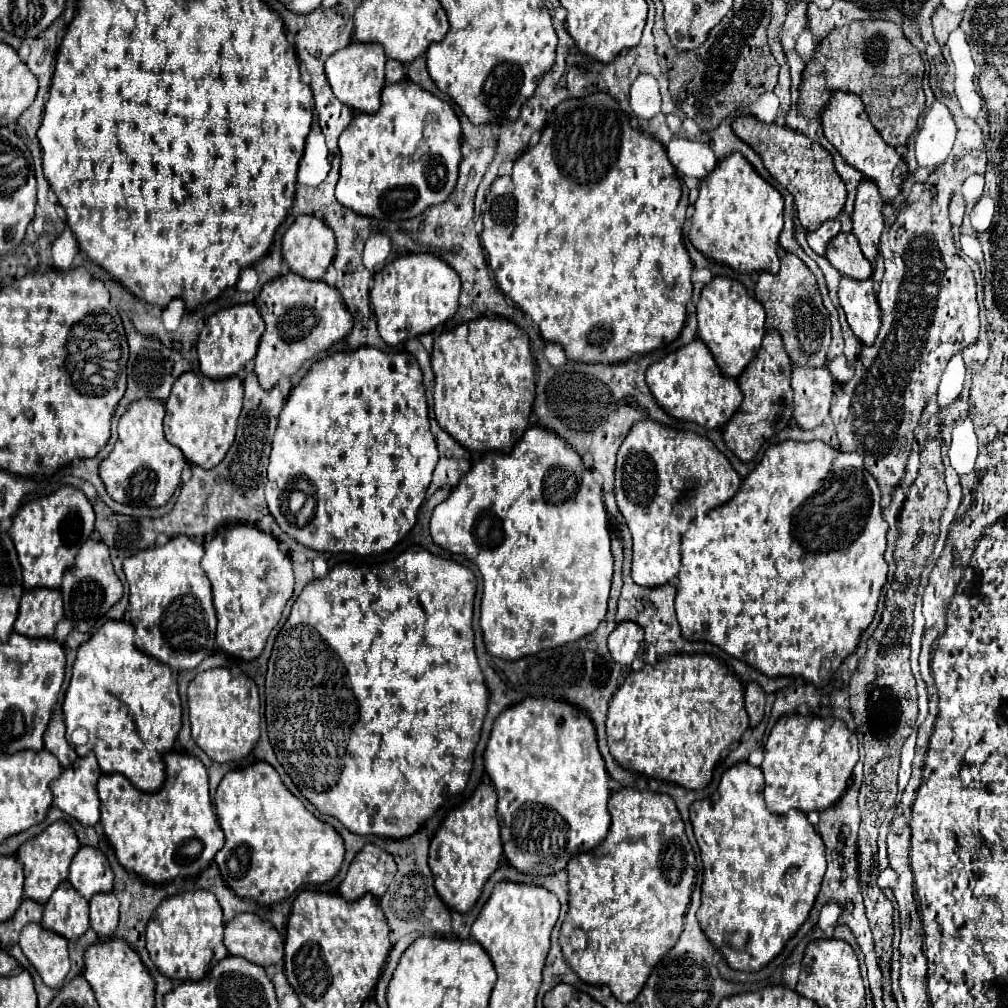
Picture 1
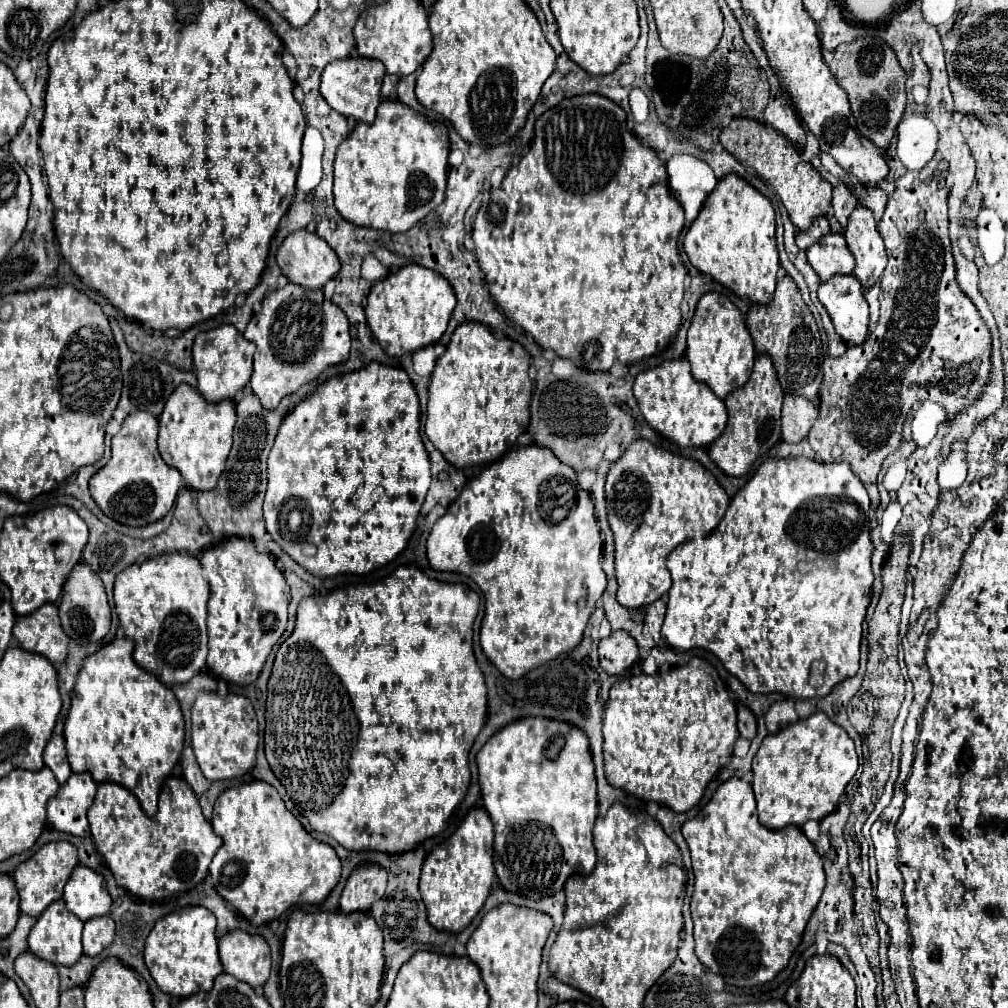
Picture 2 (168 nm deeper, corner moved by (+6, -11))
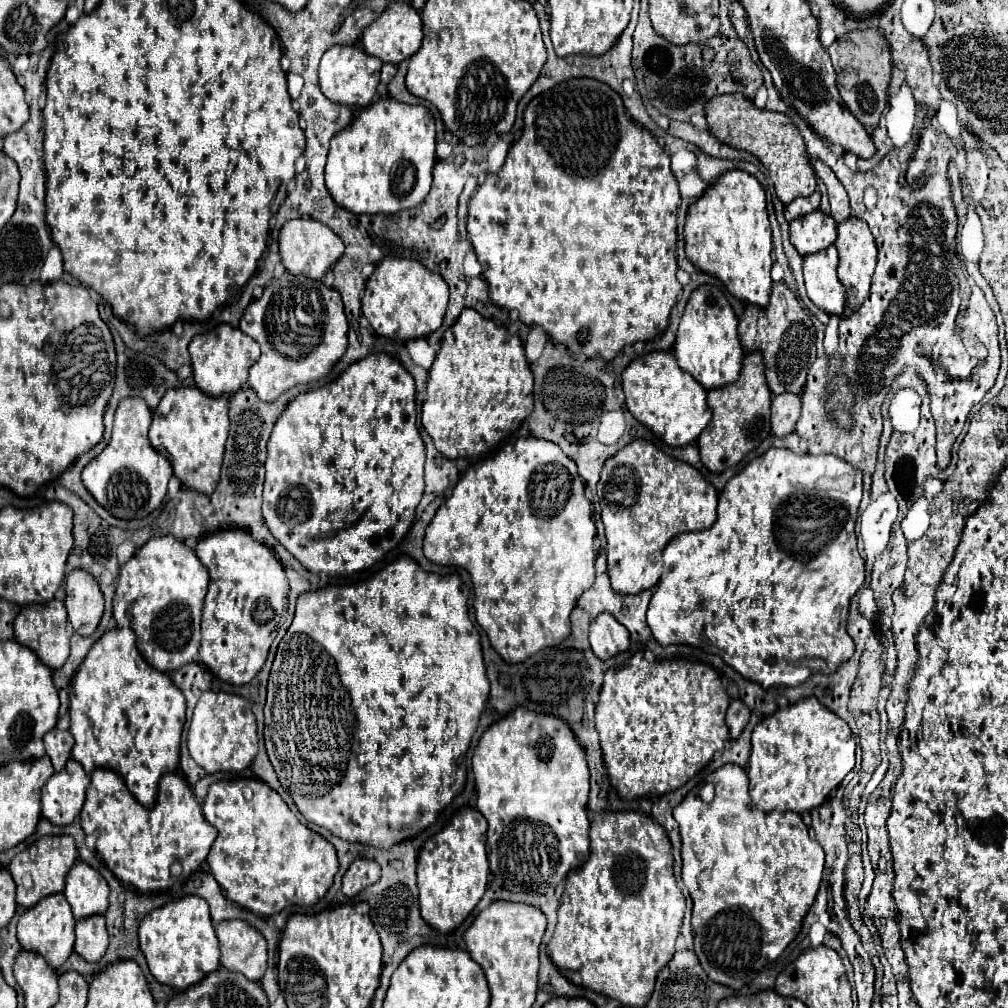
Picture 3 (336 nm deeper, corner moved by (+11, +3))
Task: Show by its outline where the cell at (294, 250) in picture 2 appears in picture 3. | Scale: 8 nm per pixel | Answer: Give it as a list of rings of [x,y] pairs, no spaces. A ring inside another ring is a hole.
[[[297,218],[283,224],[279,232],[279,254],[285,268],[293,274],[303,274],[313,280],[321,280],[327,270],[343,256],[343,242],[331,232],[329,226],[313,218]]]

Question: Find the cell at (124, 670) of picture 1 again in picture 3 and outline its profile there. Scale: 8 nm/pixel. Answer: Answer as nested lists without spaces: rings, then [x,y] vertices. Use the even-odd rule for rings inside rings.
[[[131,628],[107,630],[89,650],[77,676],[71,684],[69,732],[73,734],[75,746],[71,750],[73,760],[83,764],[85,772],[91,774],[95,768],[113,768],[119,772],[127,788],[145,806],[153,808],[157,796],[157,782],[165,772],[173,772],[179,764],[179,742],[185,724],[185,698],[181,690],[171,682],[169,674],[157,672],[147,664],[135,646],[135,634]]]

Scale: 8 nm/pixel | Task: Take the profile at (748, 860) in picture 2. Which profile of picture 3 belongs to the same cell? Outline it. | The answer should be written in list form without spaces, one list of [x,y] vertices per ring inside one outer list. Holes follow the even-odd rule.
[[[727,764],[719,770],[715,770],[713,774],[709,774],[705,778],[705,782],[711,782],[715,786],[715,798],[705,804],[701,798],[699,798],[699,792],[697,788],[691,790],[687,794],[687,798],[673,810],[673,818],[677,820],[679,824],[679,832],[681,832],[681,842],[683,842],[683,882],[693,898],[693,922],[691,922],[691,932],[693,932],[693,938],[695,938],[695,952],[699,956],[699,962],[701,966],[705,968],[707,976],[717,982],[717,984],[725,984],[725,986],[741,986],[745,982],[749,982],[749,978],[739,978],[739,976],[745,976],[747,972],[753,972],[753,970],[759,970],[763,968],[767,962],[775,960],[789,944],[791,940],[799,934],[801,930],[801,922],[805,918],[805,914],[809,912],[813,900],[815,900],[815,894],[817,894],[817,888],[821,884],[821,874],[823,874],[823,850],[821,846],[809,836],[809,830],[807,826],[803,824],[801,816],[791,812],[791,810],[773,810],[773,812],[765,812],[765,810],[759,810],[759,808],[753,808],[751,804],[751,796],[749,796],[749,784],[747,784],[747,772],[741,768],[741,766],[735,766],[735,764]]]

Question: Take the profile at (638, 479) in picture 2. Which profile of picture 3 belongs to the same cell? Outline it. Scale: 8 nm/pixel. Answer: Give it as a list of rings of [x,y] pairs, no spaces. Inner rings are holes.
[[[643,438],[605,460],[597,494],[607,536],[607,572],[613,590],[621,594],[653,588],[663,570],[661,552],[667,542],[683,532],[705,530],[717,518],[715,486],[697,468],[667,456]]]

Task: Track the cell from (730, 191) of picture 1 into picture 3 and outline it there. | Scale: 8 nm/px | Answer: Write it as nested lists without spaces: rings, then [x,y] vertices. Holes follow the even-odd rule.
[[[743,170],[721,174],[705,194],[687,210],[685,222],[687,258],[703,272],[719,278],[727,290],[745,302],[767,306],[771,294],[773,244],[767,218],[767,200],[761,184]]]

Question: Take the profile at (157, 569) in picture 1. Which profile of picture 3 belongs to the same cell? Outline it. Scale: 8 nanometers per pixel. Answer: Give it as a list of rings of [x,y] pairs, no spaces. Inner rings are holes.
[[[171,534],[155,536],[119,568],[113,618],[117,626],[123,626],[123,620],[131,624],[139,652],[155,670],[173,672],[197,660],[201,644],[199,624],[207,586],[207,568],[191,548]]]

